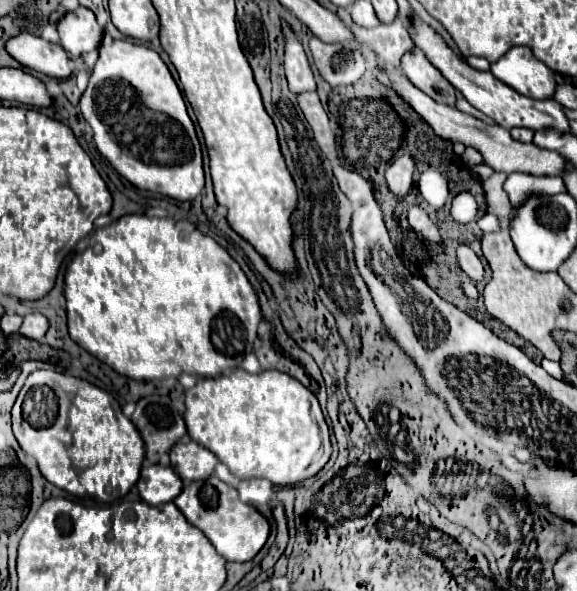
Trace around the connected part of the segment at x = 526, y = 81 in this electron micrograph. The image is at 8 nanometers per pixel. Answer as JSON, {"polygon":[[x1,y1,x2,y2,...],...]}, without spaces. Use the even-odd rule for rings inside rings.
{"polygon":[[512,47,492,65,492,73,512,89,534,99,548,99,556,89,554,71,544,67,528,47]]}

